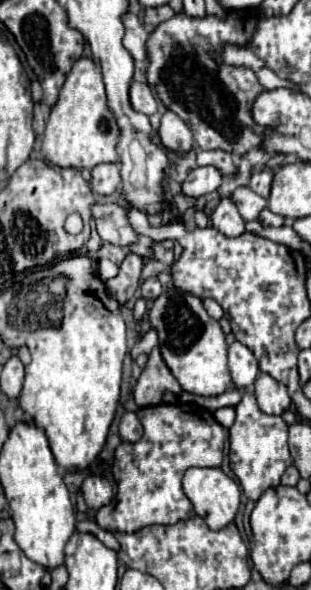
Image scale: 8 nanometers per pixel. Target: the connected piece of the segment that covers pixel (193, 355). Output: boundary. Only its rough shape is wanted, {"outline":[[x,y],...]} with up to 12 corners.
{"outline":[[169,289],[149,321],[185,391],[235,389],[225,335],[199,297]]}

